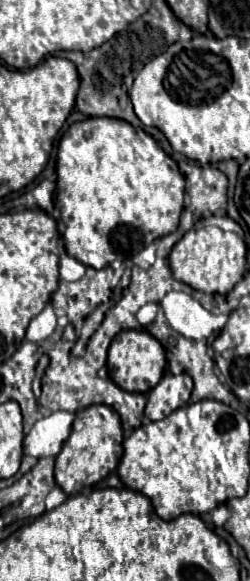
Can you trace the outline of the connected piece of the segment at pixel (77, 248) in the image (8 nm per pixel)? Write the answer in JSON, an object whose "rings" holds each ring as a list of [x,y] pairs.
{"rings":[[[85,118],[69,126],[57,148],[57,190],[55,206],[61,210],[65,224],[67,254],[85,266],[101,270],[115,260],[133,258],[153,240],[171,234],[179,226],[183,210],[185,176],[173,158],[169,158],[157,142],[141,128],[119,118]]]}

